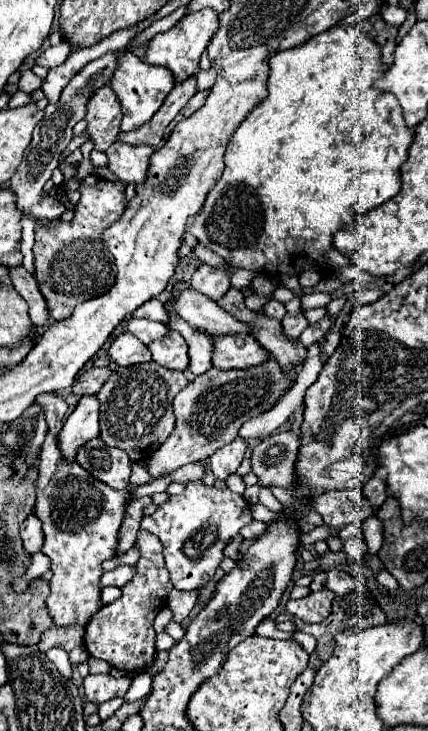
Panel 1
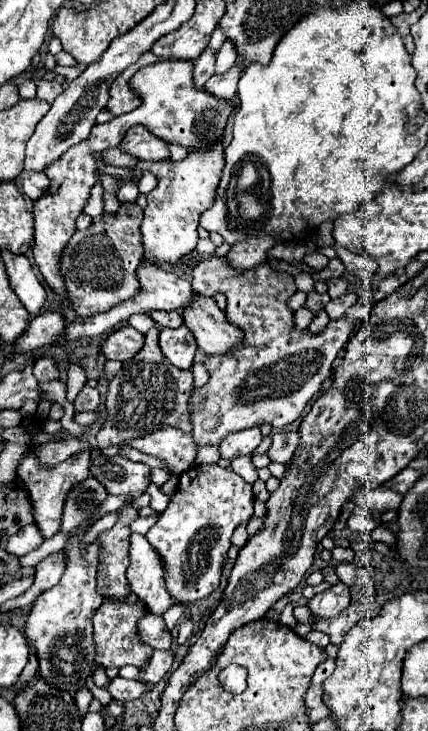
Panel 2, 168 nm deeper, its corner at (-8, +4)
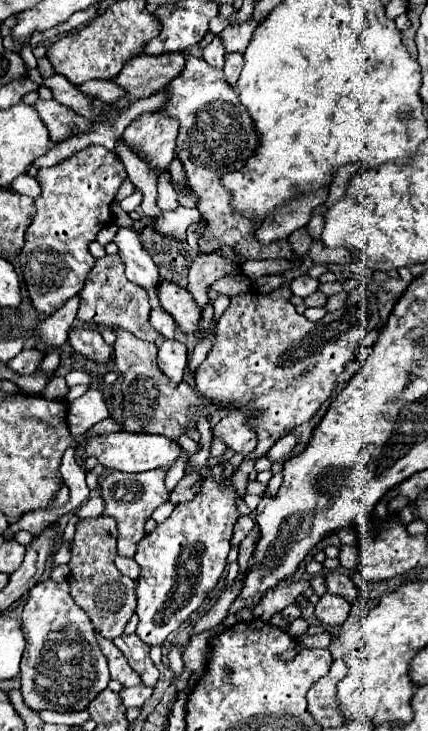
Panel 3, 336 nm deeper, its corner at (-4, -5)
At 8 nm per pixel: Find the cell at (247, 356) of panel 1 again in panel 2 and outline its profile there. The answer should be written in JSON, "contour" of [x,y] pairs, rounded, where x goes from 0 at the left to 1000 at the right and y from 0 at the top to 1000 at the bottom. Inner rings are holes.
{"contour":[[[460,404],[456,415],[428,423],[428,439],[451,453],[460,475],[484,486],[535,486],[568,469],[568,453],[530,439],[493,406]]]}

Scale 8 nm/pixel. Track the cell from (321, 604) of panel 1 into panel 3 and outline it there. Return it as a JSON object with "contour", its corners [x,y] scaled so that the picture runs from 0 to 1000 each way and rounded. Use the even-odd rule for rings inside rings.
{"contour":[[[759,813],[736,829],[736,843],[759,856],[797,856],[815,843],[815,834],[820,834],[820,826],[806,818],[783,813]]]}

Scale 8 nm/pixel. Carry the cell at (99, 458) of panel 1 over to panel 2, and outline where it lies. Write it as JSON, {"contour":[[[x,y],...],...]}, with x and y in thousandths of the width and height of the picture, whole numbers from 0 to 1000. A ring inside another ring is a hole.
{"contour":[[[227,620],[213,628],[213,650],[250,669],[259,677],[301,677],[325,680],[353,661],[348,639],[339,633],[301,631],[287,622],[250,625]]]}

